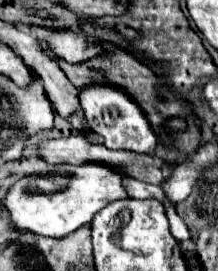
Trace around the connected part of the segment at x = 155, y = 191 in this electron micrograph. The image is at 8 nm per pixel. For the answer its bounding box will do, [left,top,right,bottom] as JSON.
[122,178,168,206]

